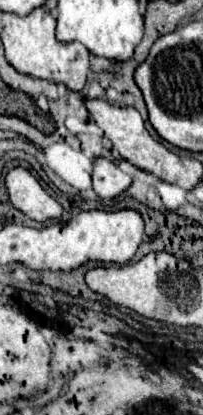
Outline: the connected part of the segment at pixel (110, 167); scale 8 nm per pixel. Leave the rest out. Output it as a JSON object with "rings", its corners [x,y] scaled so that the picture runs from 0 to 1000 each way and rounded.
{"rings":[[[468,381],[458,386],[458,458],[498,477],[567,477],[645,443],[645,424],[596,414],[557,386]]]}

